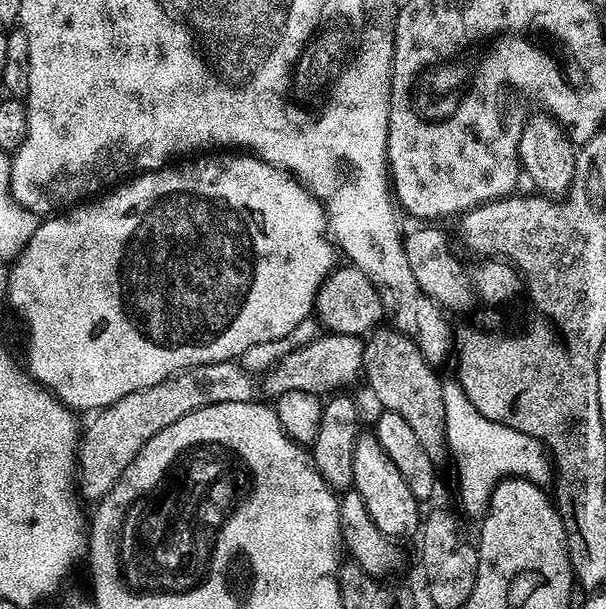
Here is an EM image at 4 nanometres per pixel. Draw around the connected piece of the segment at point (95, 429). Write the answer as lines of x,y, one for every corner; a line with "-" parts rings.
239,360
202,363
162,379
162,383
154,383
154,387
134,391
99,410
93,416
96,418
85,429
83,426
82,436
78,441
78,472
74,481
78,486
79,496
84,496
91,503
99,503
112,490
114,483
118,483
122,471
130,467
144,444
154,439
154,435
158,435
162,427
178,423
182,415
190,415
190,411
198,411
214,403
246,403
257,400
256,381
251,376
255,377

